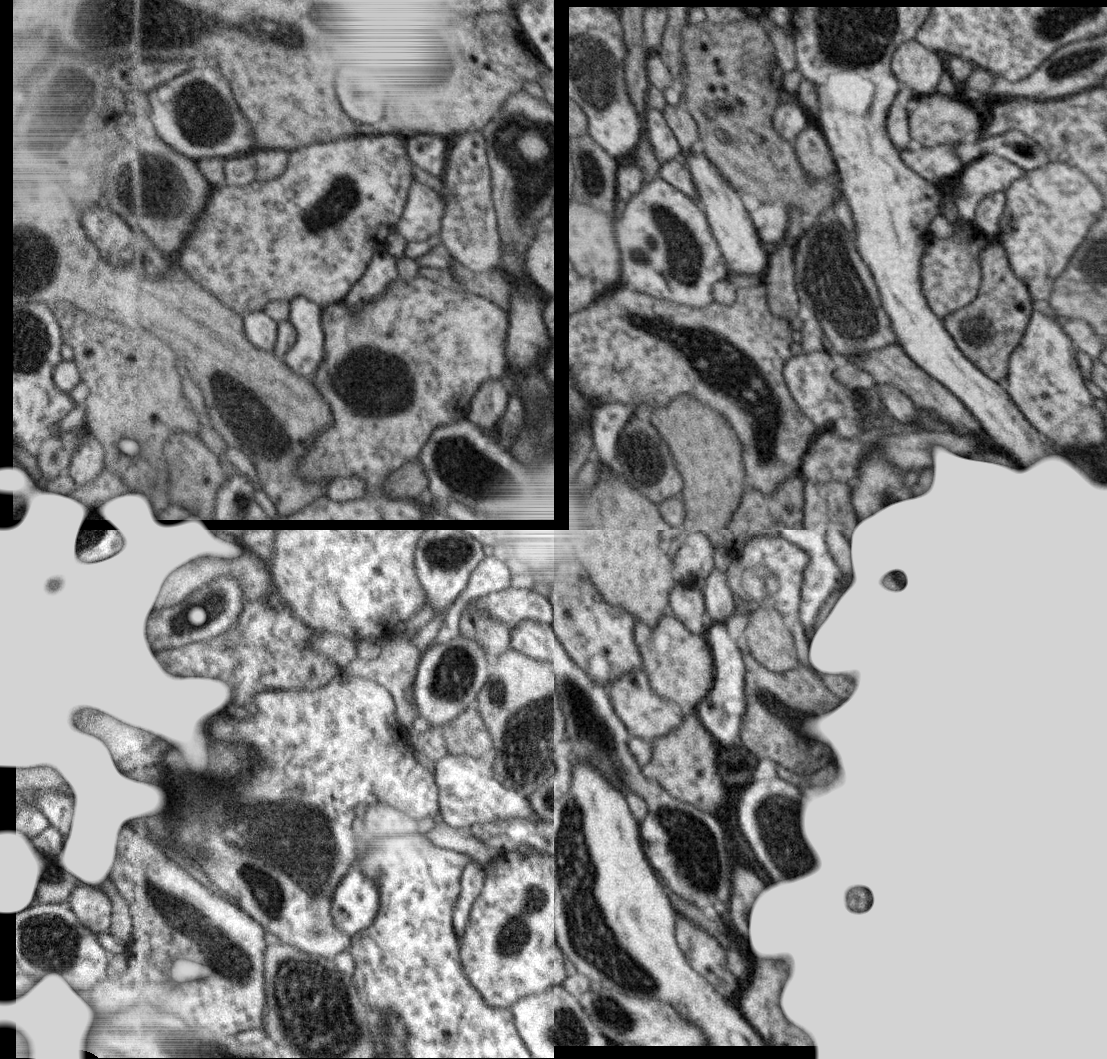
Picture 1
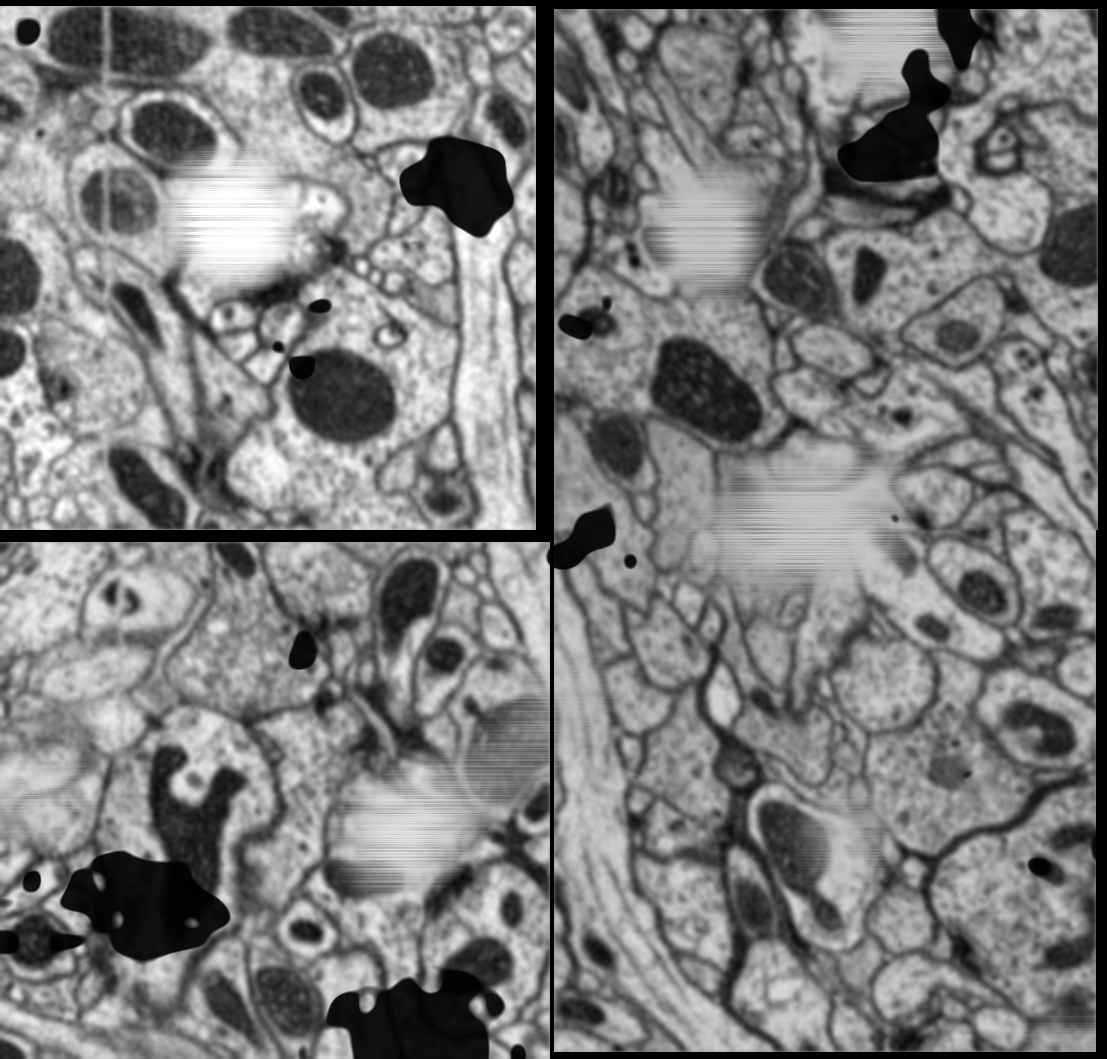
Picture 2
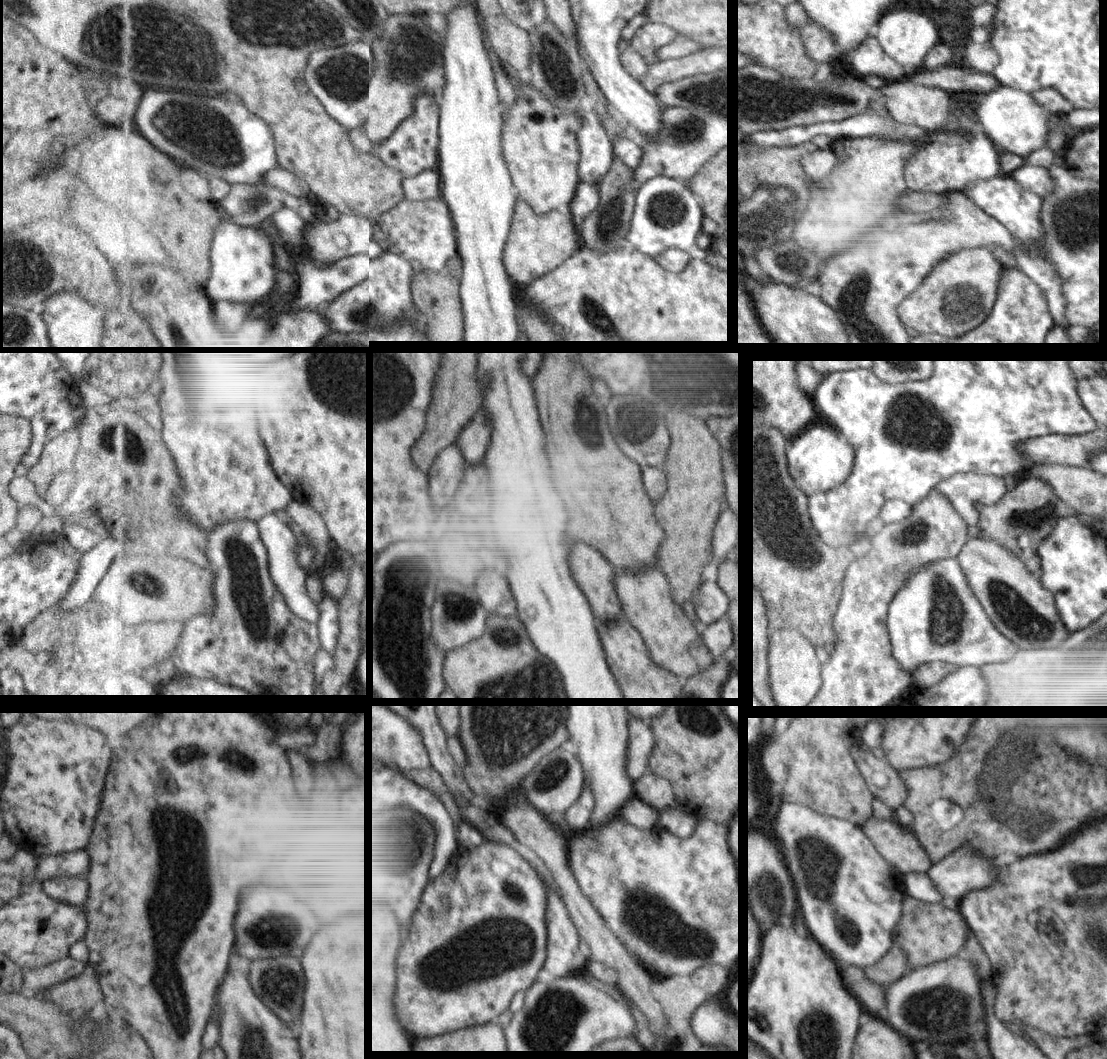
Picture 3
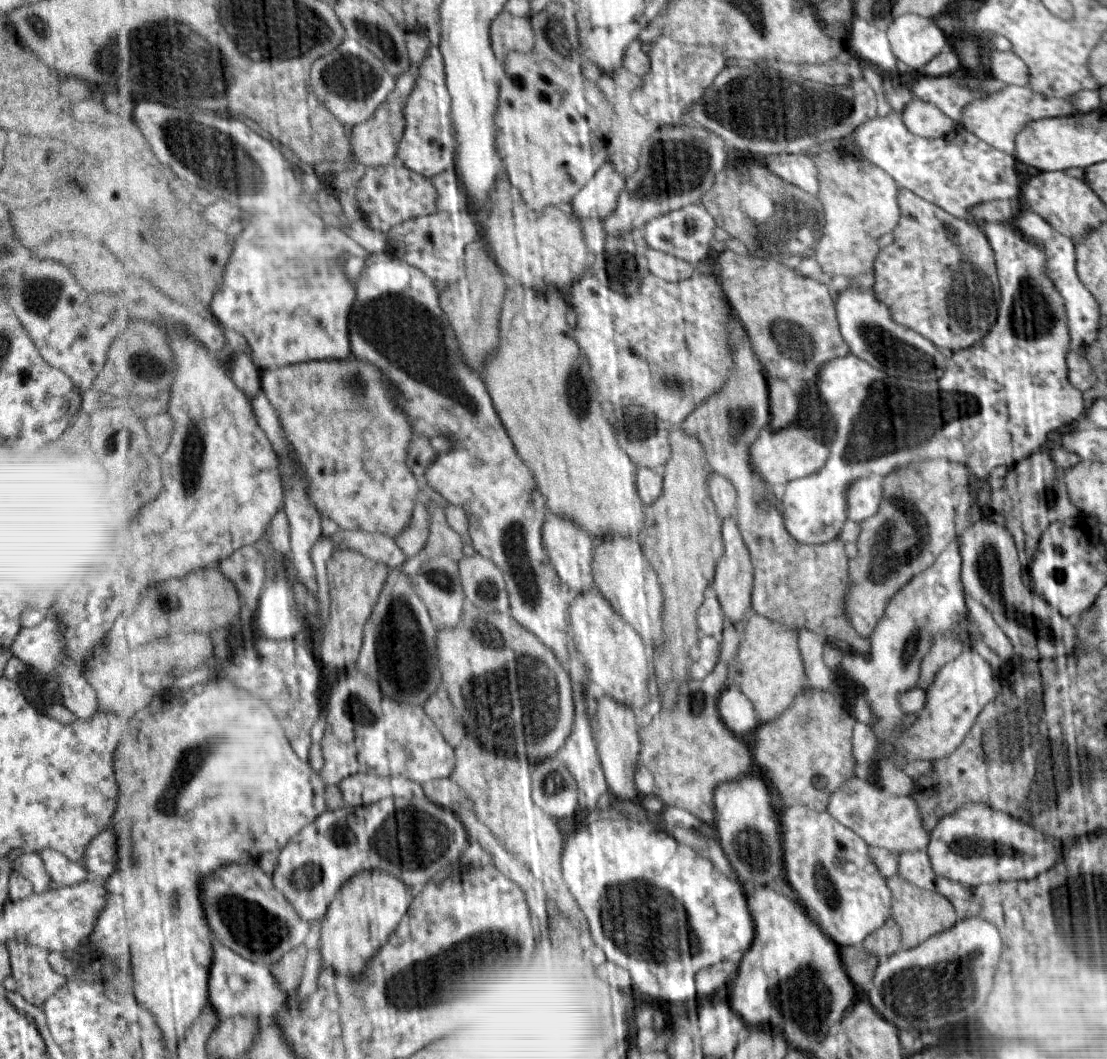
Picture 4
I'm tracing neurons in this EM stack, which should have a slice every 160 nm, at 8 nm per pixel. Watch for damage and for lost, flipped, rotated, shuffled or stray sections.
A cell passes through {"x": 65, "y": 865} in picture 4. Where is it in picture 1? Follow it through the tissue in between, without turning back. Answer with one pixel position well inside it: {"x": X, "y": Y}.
{"x": 91, "y": 906}

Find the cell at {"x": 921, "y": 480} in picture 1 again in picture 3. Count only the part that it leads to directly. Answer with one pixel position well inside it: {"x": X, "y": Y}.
{"x": 969, "y": 492}

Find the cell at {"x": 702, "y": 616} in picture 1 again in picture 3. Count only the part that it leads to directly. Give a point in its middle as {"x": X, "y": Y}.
{"x": 712, "y": 604}

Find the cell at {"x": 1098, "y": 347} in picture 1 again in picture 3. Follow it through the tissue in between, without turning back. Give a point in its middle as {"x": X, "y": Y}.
{"x": 1102, "y": 398}

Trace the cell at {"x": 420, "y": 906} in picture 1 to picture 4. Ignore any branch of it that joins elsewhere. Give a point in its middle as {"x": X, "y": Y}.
{"x": 413, "y": 838}

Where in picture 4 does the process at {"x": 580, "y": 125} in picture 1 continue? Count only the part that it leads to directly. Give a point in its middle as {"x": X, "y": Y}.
{"x": 509, "y": 34}

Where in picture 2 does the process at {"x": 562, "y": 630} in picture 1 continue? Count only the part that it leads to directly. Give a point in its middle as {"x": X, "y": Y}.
{"x": 608, "y": 625}

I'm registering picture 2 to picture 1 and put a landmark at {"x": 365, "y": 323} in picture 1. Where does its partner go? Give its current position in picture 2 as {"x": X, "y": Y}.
{"x": 335, "y": 338}

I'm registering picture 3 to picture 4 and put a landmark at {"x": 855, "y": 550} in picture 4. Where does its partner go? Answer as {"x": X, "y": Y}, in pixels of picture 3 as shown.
{"x": 870, "y": 557}

